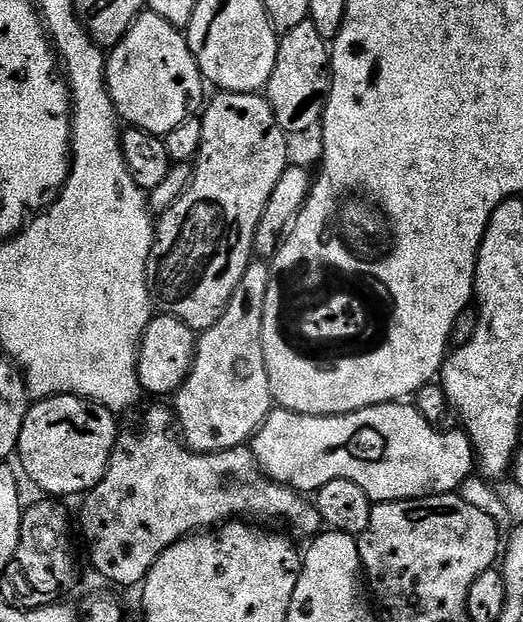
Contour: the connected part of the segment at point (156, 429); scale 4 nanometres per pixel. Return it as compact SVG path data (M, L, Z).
M156 405L153 409L146 410L133 429L119 430L104 478L88 490L83 501L80 529L84 532L85 543L88 544L88 557L92 560L93 567L106 580L113 581L116 585L139 586L148 578L150 567L154 567L162 551L166 551L183 537L207 531L233 519L243 519L248 523L285 521L292 525L293 534L316 535L322 529L315 504L297 490L287 489L277 481L271 481L260 470L260 464L251 448L227 449L225 453L193 453L185 447L174 428L173 410L164 405Z

